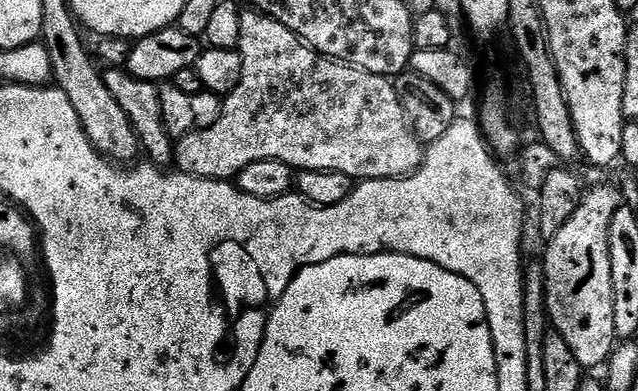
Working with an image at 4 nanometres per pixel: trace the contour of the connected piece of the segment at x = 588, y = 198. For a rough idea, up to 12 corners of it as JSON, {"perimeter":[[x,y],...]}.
{"perimeter":[[587,188],[545,242],[546,314],[586,371],[616,344],[608,227]]}

